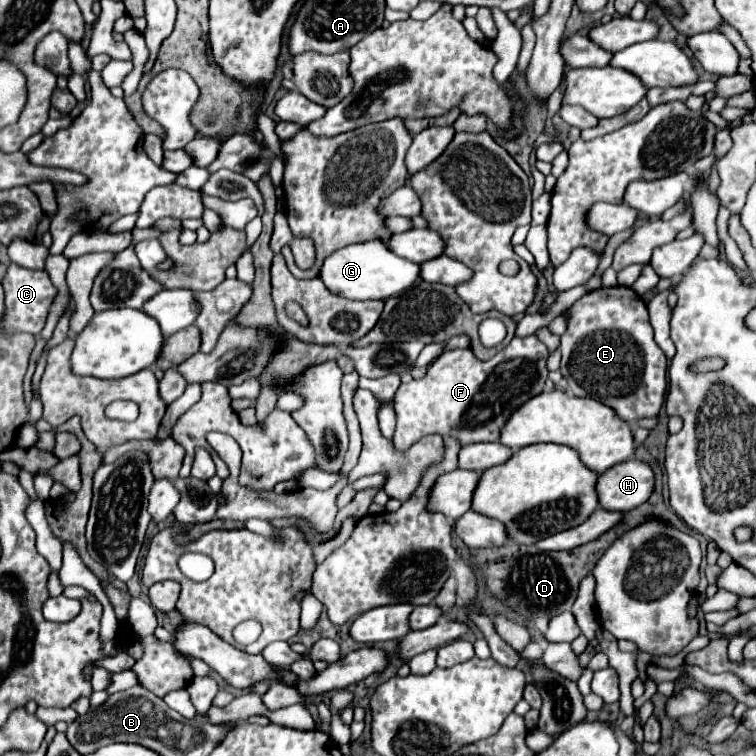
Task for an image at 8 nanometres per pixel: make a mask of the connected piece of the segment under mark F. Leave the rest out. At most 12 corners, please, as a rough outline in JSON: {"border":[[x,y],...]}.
{"border":[[537,335],[445,351],[397,389],[395,449],[497,441],[543,391]]}

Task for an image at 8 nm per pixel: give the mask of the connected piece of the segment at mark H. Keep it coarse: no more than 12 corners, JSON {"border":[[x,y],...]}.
{"border":[[637,459],[599,475],[599,505],[631,511],[655,487],[653,469]]}

